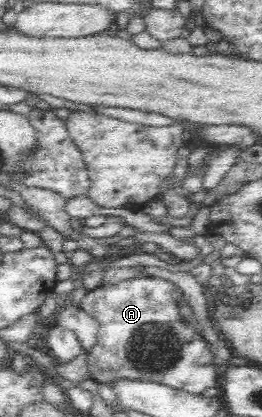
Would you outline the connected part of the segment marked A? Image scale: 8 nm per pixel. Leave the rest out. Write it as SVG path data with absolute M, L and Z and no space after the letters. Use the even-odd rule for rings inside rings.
M136 276L116 283L103 283L88 292L81 300L81 309L99 322L96 342L90 350L88 371L91 379L101 385L117 379L144 380L202 395L204 390L217 388L218 374L215 367L215 348L201 335L201 330L183 319L180 305L188 303L183 291L165 278Z

